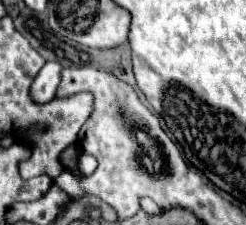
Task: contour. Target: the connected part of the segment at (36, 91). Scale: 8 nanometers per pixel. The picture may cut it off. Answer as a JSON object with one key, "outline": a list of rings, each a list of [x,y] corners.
{"outline":[[[48,61],[32,83],[32,99],[42,101],[42,103],[52,101],[56,97],[60,73],[62,73],[62,65],[56,61]]]}

